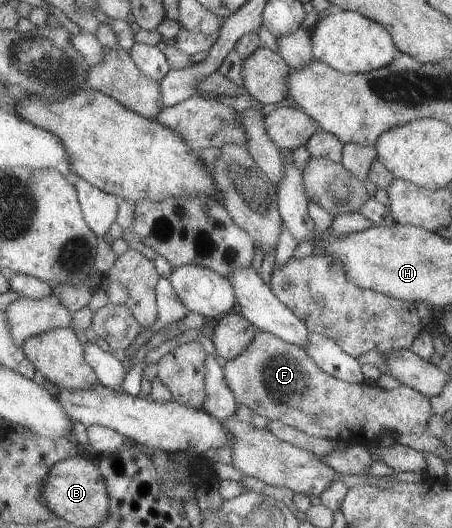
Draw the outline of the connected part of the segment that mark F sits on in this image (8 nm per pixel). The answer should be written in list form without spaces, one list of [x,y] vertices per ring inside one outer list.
[[[257,332],[239,355],[222,361],[221,366],[225,383],[232,391],[237,404],[243,404],[267,421],[287,424],[316,438],[361,444],[366,447],[367,444],[380,441],[383,435],[389,433],[415,433],[417,436],[425,434],[428,419],[432,414],[428,398],[410,387],[399,385],[395,389],[386,390],[376,385],[372,386],[367,381],[350,384],[331,377],[315,365],[302,347],[284,342],[269,332]]]

